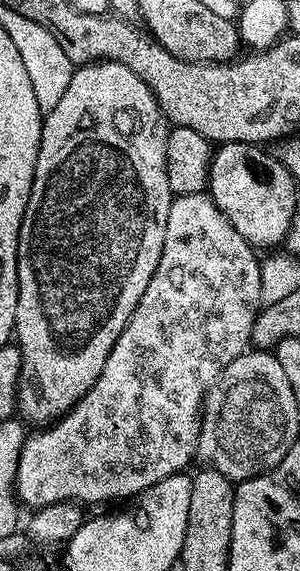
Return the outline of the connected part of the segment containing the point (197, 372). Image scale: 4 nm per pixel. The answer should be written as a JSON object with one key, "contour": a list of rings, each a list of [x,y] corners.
{"contour":[[[207,193],[181,194],[173,197],[170,204],[170,216],[166,220],[166,240],[162,244],[162,256],[158,260],[158,268],[146,288],[142,292],[142,300],[134,308],[126,328],[118,336],[114,348],[110,348],[110,356],[106,356],[106,368],[102,368],[102,376],[94,380],[94,384],[80,399],[55,419],[51,424],[36,430],[27,435],[24,439],[24,447],[18,460],[18,472],[16,473],[16,497],[25,507],[39,508],[49,506],[52,502],[67,500],[82,500],[89,498],[92,502],[104,502],[107,498],[120,498],[127,500],[140,493],[148,486],[153,486],[158,480],[162,480],[171,474],[181,473],[184,465],[195,456],[200,446],[200,420],[204,397],[208,395],[208,389],[216,383],[216,377],[230,364],[237,356],[245,353],[251,343],[251,328],[261,305],[260,296],[260,263],[261,259],[256,258],[257,251],[251,242],[247,242],[234,228],[231,220],[225,216],[216,206],[216,201]]]}

